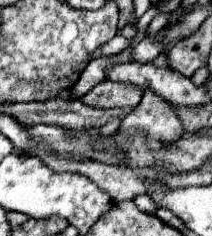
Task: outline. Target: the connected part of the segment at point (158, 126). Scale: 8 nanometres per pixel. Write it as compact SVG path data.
M150 87L144 91L144 97L142 97L142 103L122 121L122 129L124 125L140 125L142 129L148 129L148 133L152 133L152 137L178 137L180 133L184 133L184 127L182 127L182 121L180 117L174 113L170 101L158 97Z

